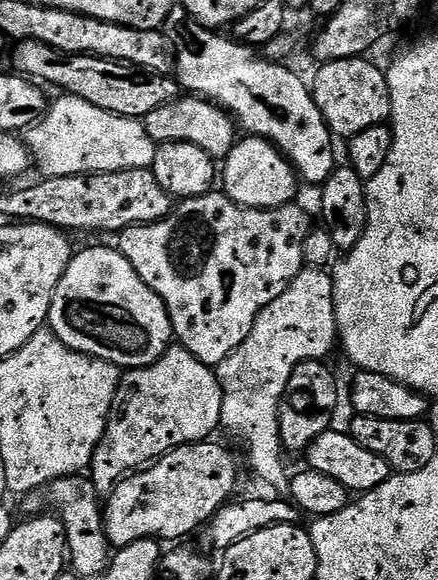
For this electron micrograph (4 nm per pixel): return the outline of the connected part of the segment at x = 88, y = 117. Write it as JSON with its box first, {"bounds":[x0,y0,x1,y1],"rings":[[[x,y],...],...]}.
{"bounds":[23,93,158,177],"rings":[[[65,93],[60,97],[52,100],[38,123],[23,132],[23,142],[42,176],[71,177],[152,168],[158,144],[153,142],[142,120],[99,109],[99,105],[91,105],[91,101],[83,101],[78,95]]]}

